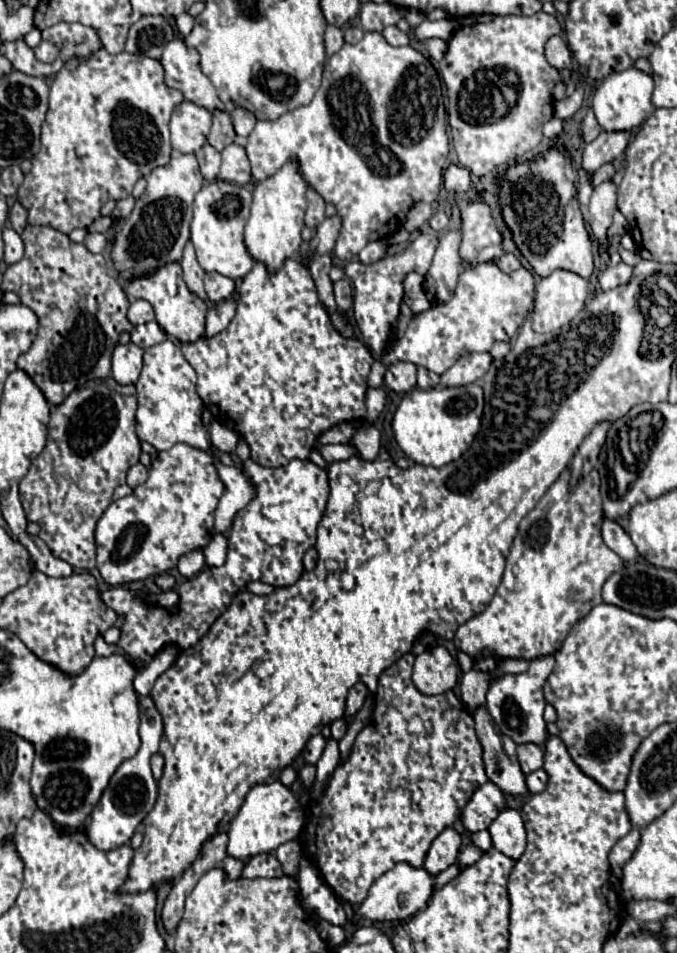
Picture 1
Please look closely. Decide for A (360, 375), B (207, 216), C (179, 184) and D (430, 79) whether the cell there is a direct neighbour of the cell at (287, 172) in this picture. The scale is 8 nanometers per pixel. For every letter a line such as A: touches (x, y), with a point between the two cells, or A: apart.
A: touches (275, 269)
B: touches (245, 225)
C: apart
D: touches (283, 165)

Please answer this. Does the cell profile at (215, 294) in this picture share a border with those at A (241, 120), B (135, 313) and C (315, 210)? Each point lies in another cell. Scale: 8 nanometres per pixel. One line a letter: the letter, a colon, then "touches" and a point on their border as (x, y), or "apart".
A: apart
B: apart
C: apart

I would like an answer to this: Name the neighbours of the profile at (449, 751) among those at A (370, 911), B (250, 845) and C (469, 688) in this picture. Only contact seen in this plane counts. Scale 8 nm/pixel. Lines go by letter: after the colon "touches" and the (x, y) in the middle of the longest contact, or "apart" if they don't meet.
A: touches (386, 871)
B: touches (303, 819)
C: touches (462, 703)

